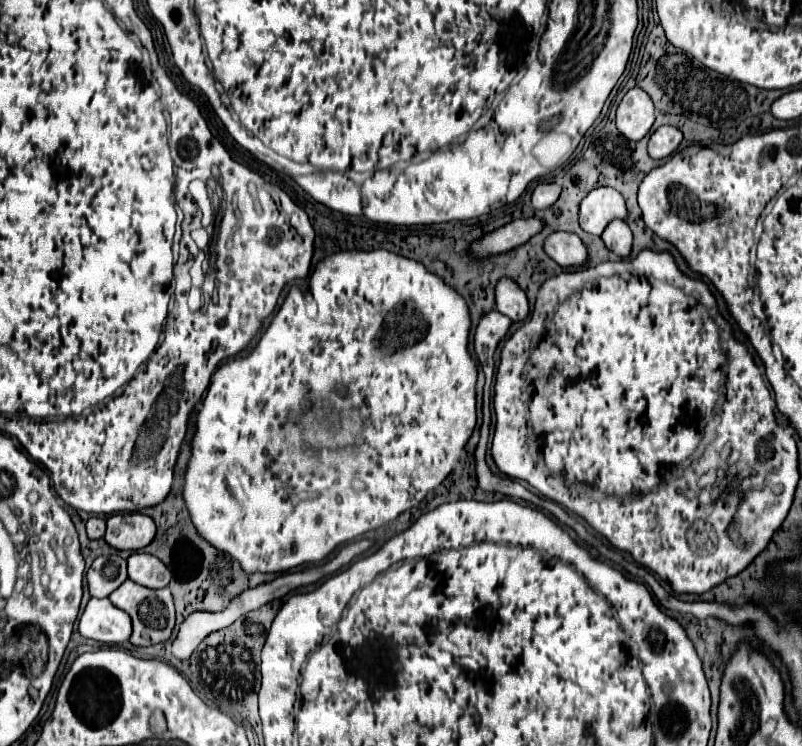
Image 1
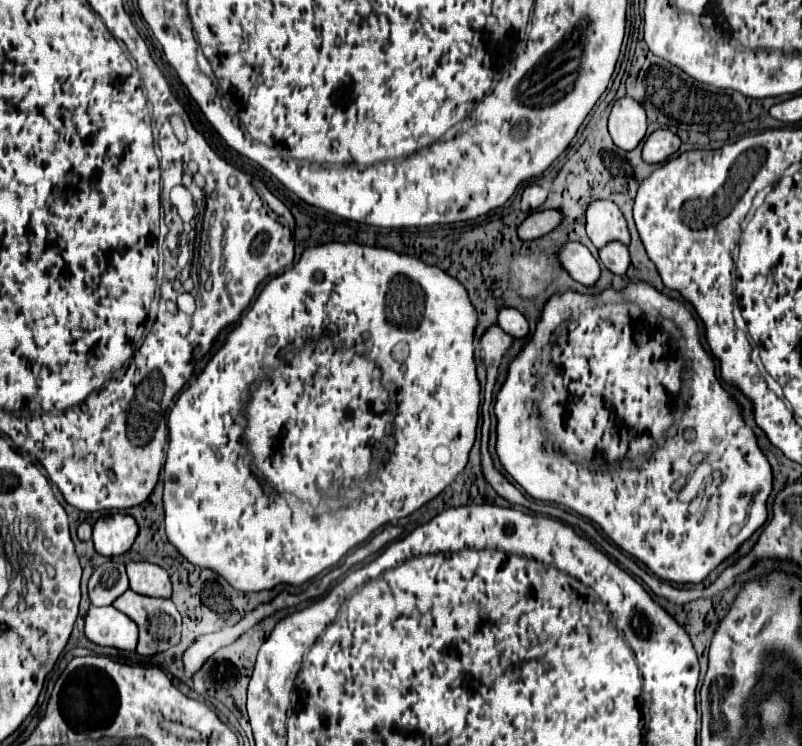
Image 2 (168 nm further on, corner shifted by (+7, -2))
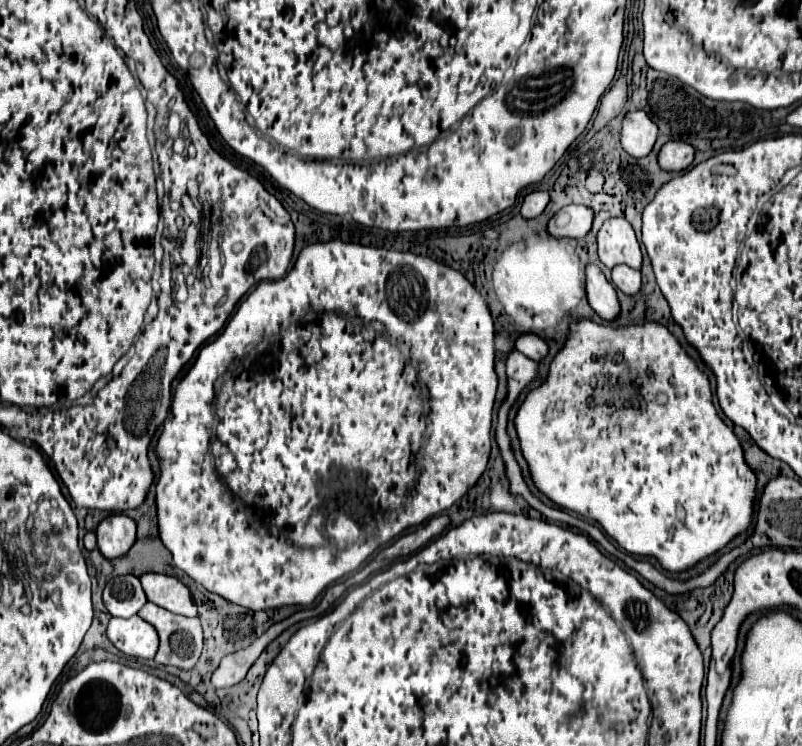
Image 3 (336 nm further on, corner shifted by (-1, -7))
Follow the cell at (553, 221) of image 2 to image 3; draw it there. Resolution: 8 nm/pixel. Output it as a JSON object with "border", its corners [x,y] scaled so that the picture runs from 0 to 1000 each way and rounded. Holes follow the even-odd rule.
{"border":[[[709,275],[697,280],[685,302],[682,310],[690,318],[729,318],[739,299],[739,283],[727,275]]]}

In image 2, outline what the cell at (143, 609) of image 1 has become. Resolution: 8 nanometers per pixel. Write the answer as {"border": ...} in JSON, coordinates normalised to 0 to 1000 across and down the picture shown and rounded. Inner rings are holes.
{"border":[[[158,791],[153,799],[148,799],[141,810],[146,818],[156,820],[171,839],[173,839],[173,863],[171,863],[171,874],[176,879],[191,879],[198,874],[211,871],[213,866],[221,866],[226,858],[226,823],[221,818],[221,812],[213,804],[206,802],[186,802],[186,799],[176,799],[166,791]]]}

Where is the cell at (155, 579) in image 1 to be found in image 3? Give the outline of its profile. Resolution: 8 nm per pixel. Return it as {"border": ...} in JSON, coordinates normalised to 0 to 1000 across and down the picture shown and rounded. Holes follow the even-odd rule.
{"border":[[[181,768],[176,771],[176,784],[188,808],[221,824],[231,824],[231,827],[246,824],[246,814],[241,811],[238,792],[221,773],[203,768]]]}

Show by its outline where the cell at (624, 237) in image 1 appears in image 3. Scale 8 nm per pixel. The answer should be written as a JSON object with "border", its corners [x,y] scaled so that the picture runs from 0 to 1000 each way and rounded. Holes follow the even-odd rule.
{"border":[[[767,355],[767,361],[762,361],[762,374],[764,374],[764,382],[782,395],[794,393],[799,385],[797,361],[789,361],[784,355]]]}

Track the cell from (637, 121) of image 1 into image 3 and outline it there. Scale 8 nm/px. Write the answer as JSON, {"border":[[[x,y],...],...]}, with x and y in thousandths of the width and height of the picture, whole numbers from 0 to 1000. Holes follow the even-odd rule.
{"border":[[[799,146],[784,149],[777,160],[774,173],[774,197],[787,210],[804,210],[812,205],[819,186],[819,168]]]}

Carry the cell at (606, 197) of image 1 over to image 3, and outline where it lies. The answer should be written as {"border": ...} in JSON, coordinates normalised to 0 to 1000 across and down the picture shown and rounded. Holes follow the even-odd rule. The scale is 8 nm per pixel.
{"border":[[[777,291],[757,294],[744,312],[744,326],[747,347],[754,358],[764,361],[772,353],[779,353],[792,361],[799,358],[799,331],[782,294]]]}

